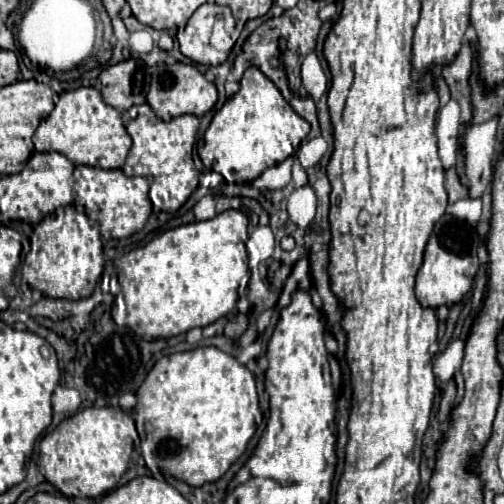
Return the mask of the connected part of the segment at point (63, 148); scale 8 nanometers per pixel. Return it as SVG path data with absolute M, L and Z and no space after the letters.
M80 87L60 93L54 111L40 121L32 141L36 152L58 151L74 165L92 165L100 169L122 169L132 145L120 113L106 105L100 91L94 87Z

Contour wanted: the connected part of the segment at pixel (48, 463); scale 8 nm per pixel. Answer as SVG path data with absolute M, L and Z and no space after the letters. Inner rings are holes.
M88 407L66 417L40 441L38 469L66 497L100 497L118 485L128 469L134 441L139 440L134 419L126 411L116 407Z

